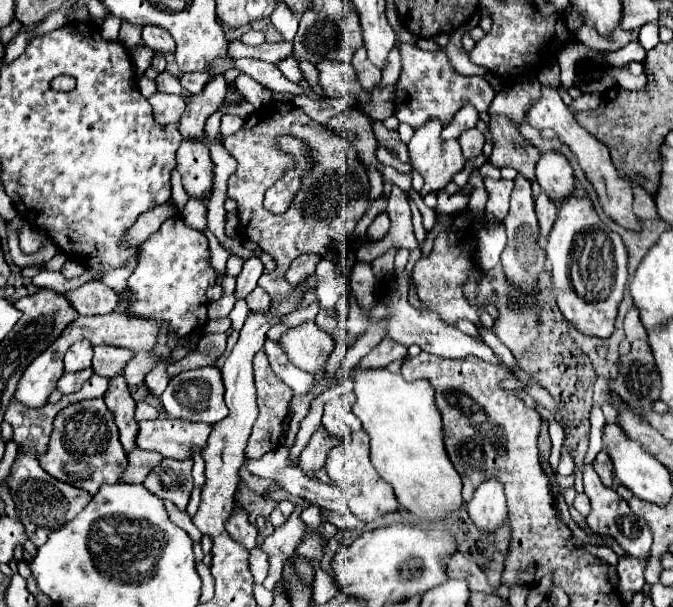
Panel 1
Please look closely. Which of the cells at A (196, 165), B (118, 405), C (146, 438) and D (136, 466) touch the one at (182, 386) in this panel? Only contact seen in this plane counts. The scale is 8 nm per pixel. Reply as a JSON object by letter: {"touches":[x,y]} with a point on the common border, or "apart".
{"A":"apart","B":"apart","C":{"touches":[189,420]},"D":"apart"}

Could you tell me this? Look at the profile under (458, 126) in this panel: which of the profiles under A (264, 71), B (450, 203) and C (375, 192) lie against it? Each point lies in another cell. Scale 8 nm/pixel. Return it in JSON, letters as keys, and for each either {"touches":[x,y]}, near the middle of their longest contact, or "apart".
{"A":"apart","B":"apart","C":"apart"}

